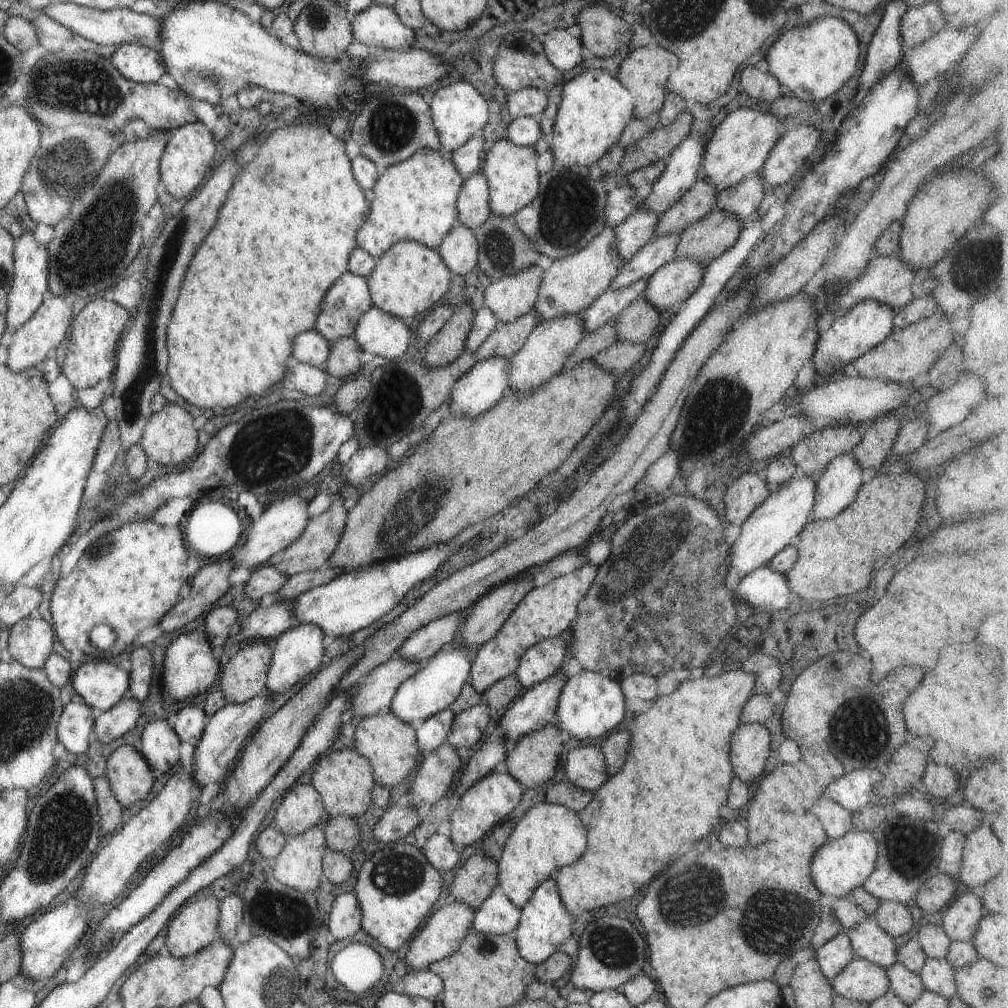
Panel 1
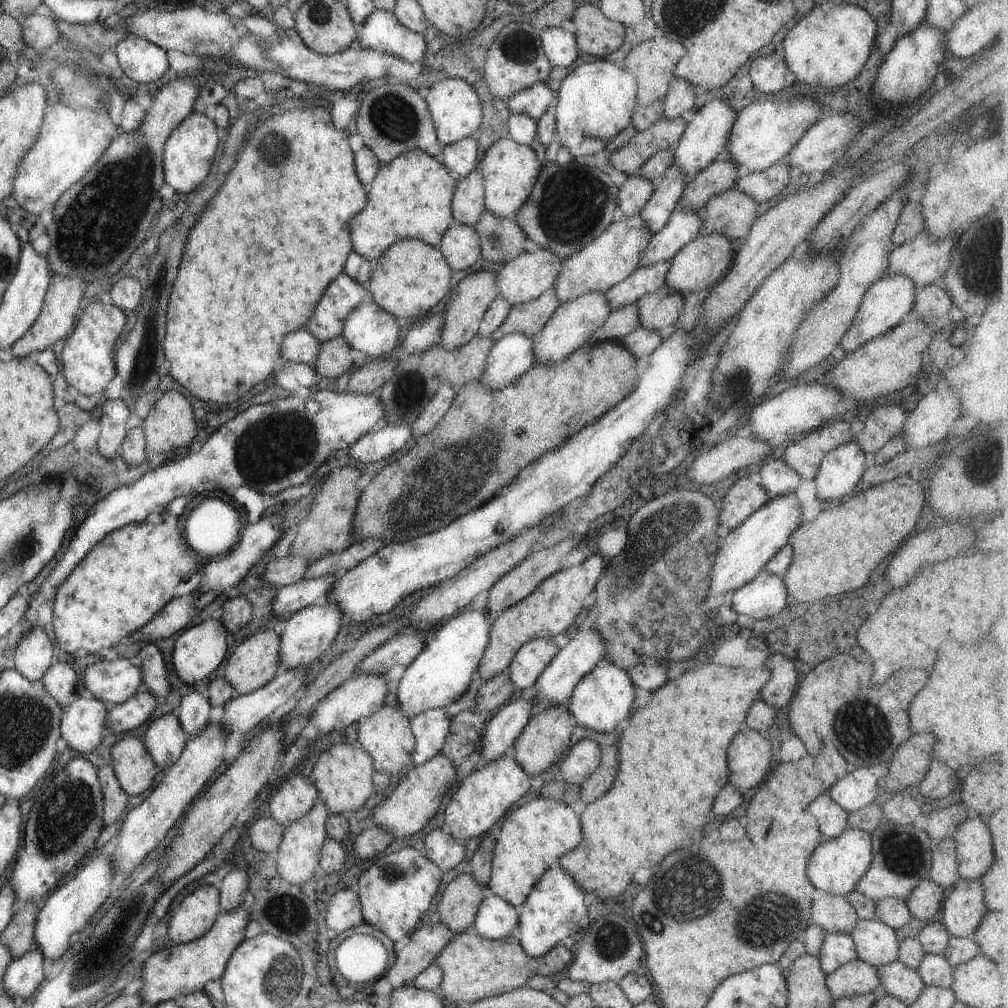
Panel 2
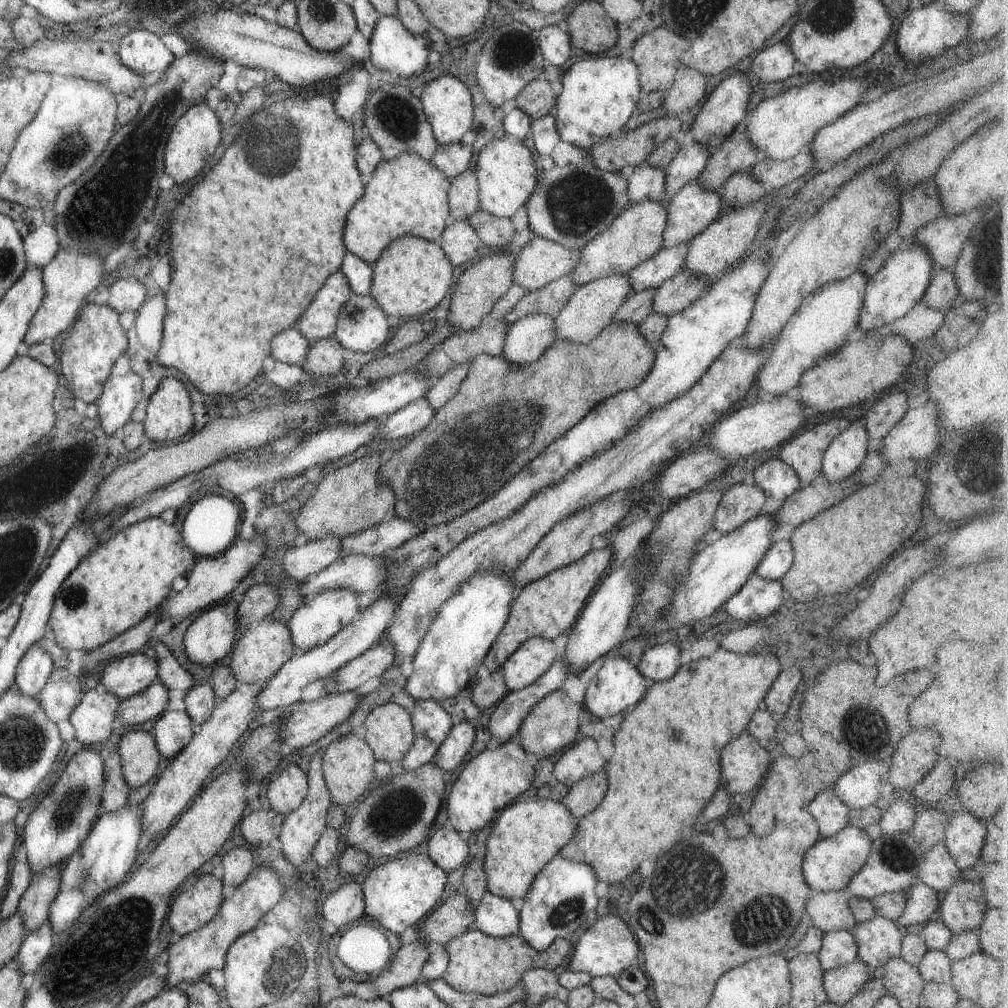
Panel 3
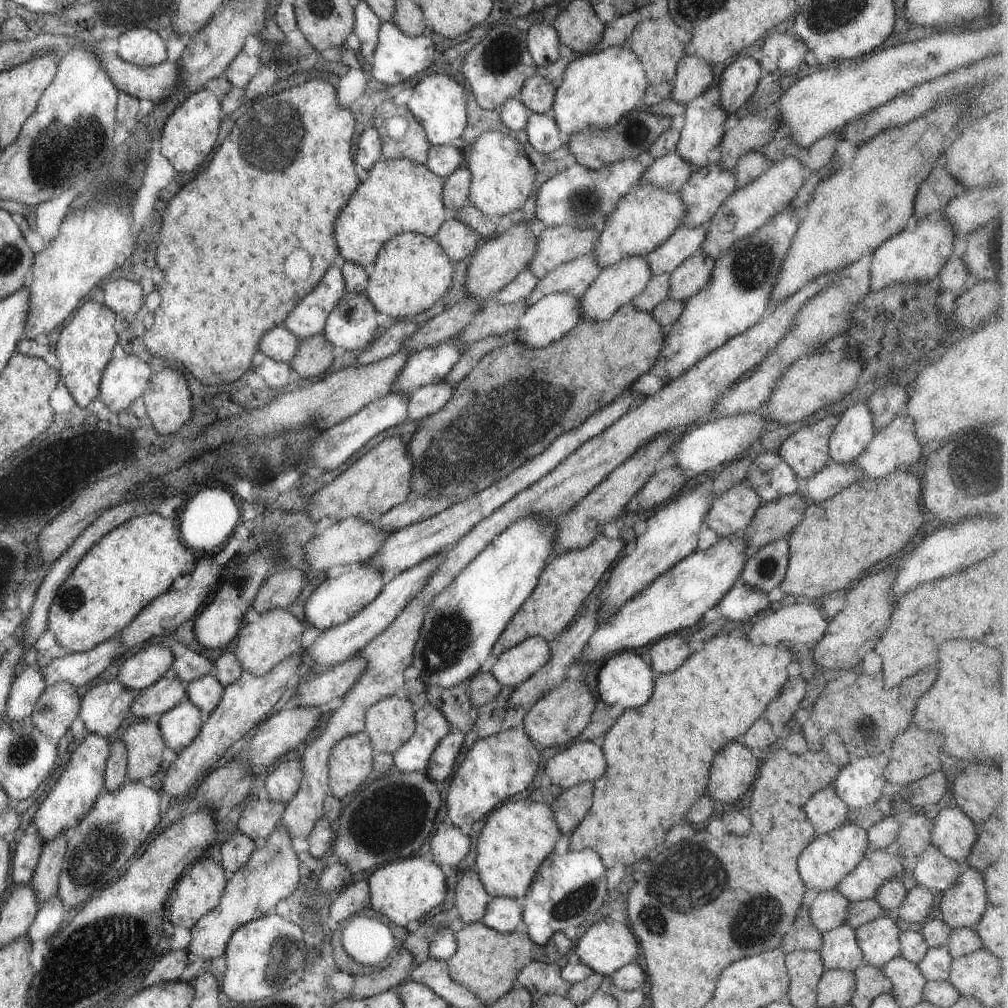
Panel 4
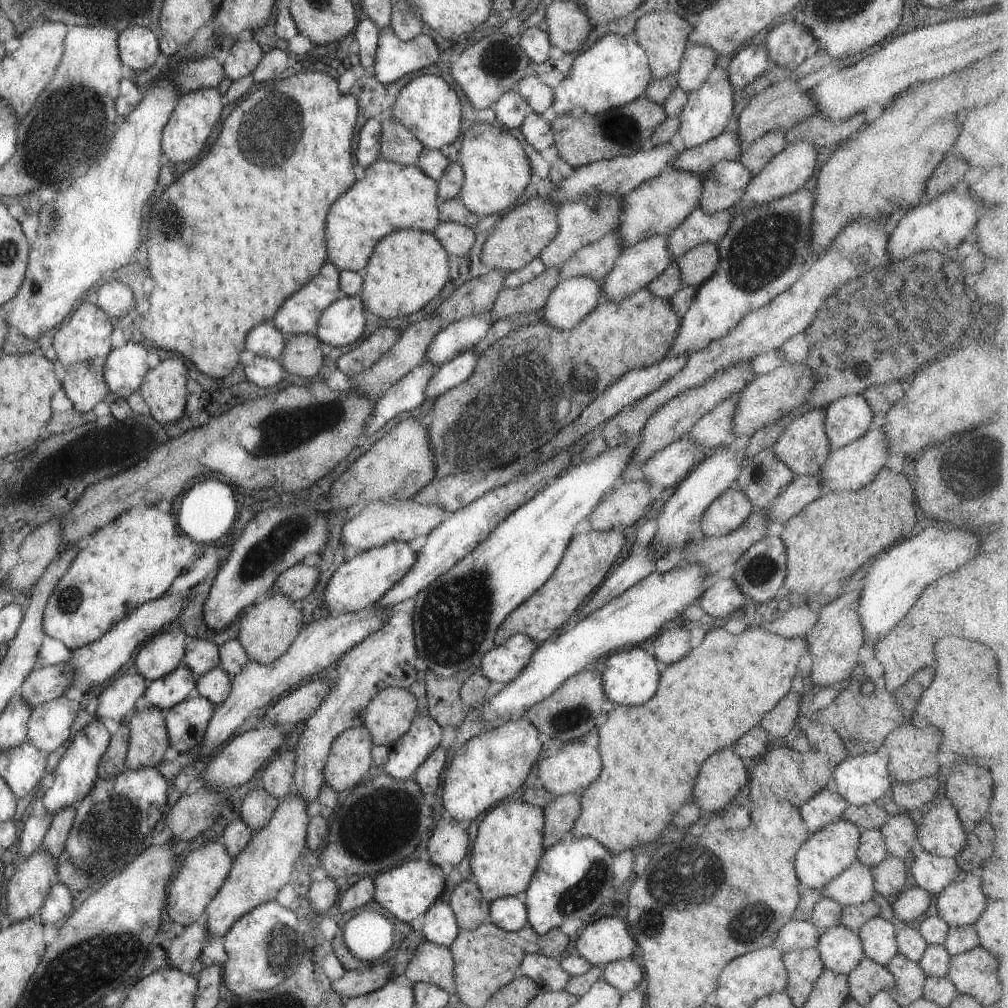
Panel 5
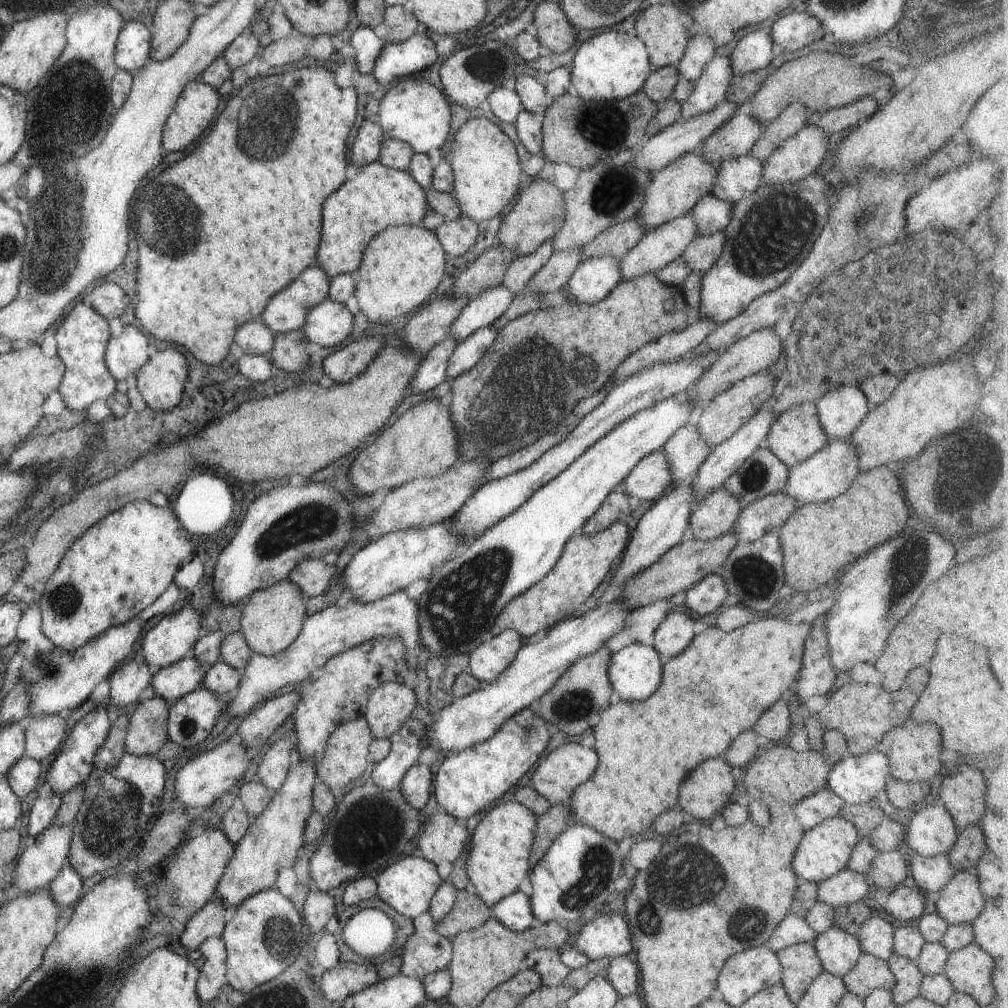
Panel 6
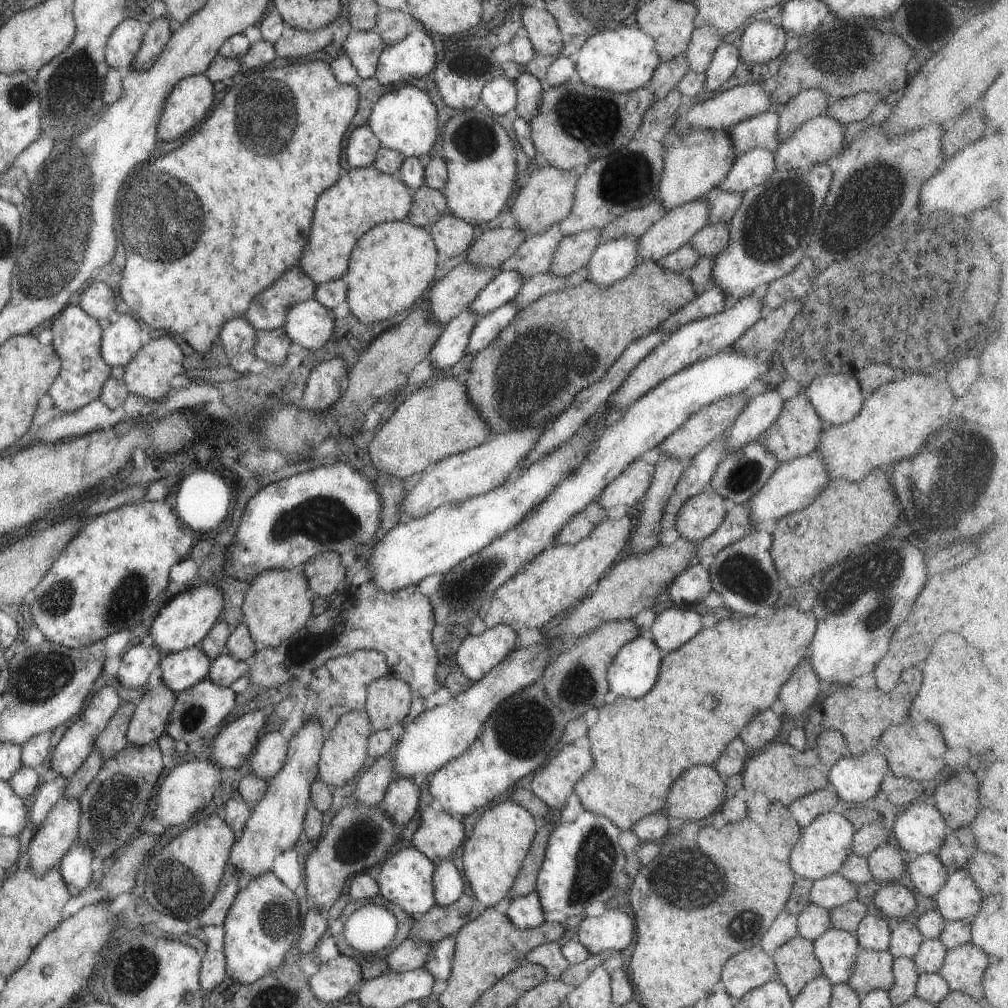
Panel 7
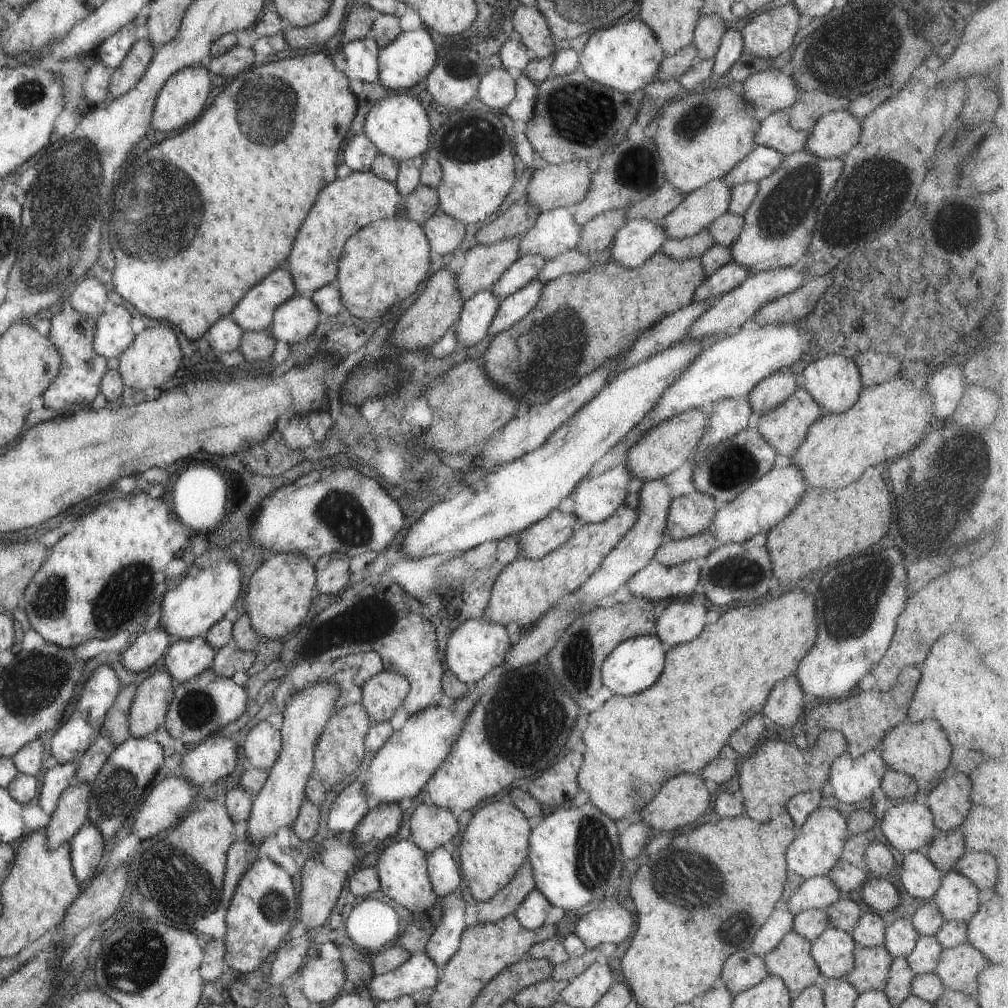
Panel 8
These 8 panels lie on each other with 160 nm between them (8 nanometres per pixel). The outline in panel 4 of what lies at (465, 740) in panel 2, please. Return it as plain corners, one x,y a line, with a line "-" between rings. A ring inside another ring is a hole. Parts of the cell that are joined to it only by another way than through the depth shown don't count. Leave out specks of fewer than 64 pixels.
449,731
432,750
426,767
422,770
441,789
441,784
452,771
452,764
457,763
457,754
461,752
461,745
465,735
459,731

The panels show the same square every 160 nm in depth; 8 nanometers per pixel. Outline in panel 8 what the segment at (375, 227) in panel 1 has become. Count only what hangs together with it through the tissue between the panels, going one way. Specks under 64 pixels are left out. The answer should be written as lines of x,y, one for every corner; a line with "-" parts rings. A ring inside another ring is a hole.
369,170
351,171
345,178
335,178
331,184
327,184
327,188
317,194
287,256
297,294
303,290
313,292
324,284
332,283
345,240
371,221
395,216
401,198
392,182
372,175

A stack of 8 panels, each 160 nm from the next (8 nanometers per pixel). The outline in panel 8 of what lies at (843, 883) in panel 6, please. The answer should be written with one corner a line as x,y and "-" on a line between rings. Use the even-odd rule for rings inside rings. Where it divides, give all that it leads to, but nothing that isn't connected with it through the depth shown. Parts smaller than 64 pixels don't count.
818,876
804,879
781,905
794,916
803,909
825,910
843,897
844,894
826,876

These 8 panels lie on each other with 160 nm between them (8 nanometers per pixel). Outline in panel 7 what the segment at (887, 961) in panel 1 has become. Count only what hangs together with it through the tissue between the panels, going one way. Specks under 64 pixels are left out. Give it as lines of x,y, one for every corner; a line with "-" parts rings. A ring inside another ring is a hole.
865,915
854,932
859,947
872,951
887,951
890,930
881,917

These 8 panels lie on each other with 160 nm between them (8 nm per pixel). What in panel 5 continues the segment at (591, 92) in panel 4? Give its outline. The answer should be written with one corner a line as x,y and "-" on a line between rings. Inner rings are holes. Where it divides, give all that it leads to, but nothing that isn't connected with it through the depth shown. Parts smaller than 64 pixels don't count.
605,34
587,50
574,59
569,74
552,88
553,102
550,104
553,116
564,115
572,108
580,108
588,115
601,115
610,108
622,107
639,98
652,76
644,50
635,44
630,35

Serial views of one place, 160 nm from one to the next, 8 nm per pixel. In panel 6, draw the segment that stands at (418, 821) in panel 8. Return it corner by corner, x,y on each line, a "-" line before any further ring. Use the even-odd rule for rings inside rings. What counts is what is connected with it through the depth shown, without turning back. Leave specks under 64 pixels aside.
437,813
421,826
417,848
421,856
437,865
442,860
452,863
465,848
467,832
449,813

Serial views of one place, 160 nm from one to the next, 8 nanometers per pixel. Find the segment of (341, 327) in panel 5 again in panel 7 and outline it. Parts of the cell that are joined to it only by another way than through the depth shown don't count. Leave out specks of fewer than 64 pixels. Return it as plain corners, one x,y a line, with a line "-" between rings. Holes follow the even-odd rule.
311,298
290,306
281,328
294,345
315,350
332,337
334,320
330,309

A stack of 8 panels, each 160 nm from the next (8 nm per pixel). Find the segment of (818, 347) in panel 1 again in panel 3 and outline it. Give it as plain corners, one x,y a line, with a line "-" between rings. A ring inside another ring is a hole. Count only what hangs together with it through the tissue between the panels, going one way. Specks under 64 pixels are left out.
901,240
897,249
889,254
889,258
881,264
881,268
869,278
856,325
867,333
881,327
886,328
896,319
903,317
923,297
932,275
931,254
921,244

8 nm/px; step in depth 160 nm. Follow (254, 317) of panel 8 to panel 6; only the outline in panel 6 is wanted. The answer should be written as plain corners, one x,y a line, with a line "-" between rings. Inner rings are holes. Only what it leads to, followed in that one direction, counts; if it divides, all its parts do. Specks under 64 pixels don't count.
319,266
305,268
295,282
267,302
259,320
275,334
299,330
307,311
326,298
329,283
330,278

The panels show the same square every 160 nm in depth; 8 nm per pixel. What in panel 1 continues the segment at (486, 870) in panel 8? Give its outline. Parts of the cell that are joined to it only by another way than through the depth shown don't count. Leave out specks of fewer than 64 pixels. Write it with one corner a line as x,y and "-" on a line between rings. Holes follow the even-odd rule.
539,800
521,818
517,818
503,844
496,861
496,888
511,904
521,909
545,878
552,877
559,868
573,864
585,848
586,832
577,813
565,806

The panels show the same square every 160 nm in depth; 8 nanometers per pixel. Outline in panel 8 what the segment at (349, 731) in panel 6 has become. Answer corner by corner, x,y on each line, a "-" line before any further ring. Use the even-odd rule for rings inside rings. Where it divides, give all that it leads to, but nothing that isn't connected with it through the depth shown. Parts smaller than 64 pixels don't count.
360,703
345,705
332,711
313,749
313,770
304,786
304,793
309,802
314,805
323,802
326,789
358,770
361,758
363,758
364,736
370,725
367,713

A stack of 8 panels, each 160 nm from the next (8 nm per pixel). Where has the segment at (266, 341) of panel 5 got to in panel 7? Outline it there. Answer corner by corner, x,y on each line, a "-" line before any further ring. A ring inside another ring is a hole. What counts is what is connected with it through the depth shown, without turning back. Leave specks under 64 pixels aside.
241,317
228,320
219,329
216,340
228,357
244,353
253,348
256,330

